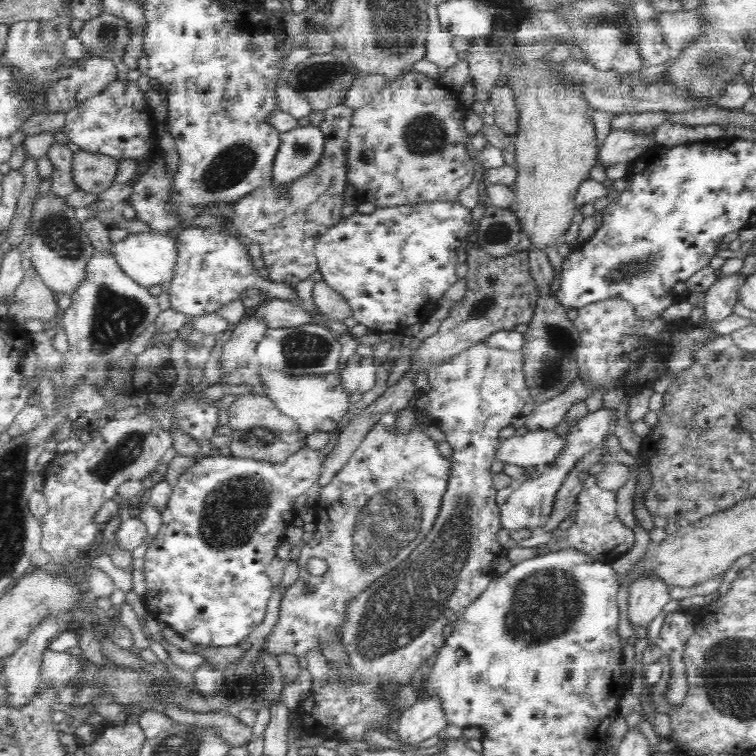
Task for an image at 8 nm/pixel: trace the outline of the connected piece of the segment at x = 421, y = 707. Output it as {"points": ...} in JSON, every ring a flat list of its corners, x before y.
{"points":[[438,701,416,702,406,712,401,714,398,721,396,736,402,744,417,747,424,740,436,736,440,730,446,728,447,720,440,711]]}

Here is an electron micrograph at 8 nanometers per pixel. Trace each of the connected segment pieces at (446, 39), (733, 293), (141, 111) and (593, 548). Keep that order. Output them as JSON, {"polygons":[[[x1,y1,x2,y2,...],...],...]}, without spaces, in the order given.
{"polygons":[[[428,6,429,26,425,40,425,55,423,58,434,62,438,66,449,67,459,61,458,50,454,47,455,39,453,35,442,28,438,8,436,6]],[[740,273,718,280,706,293,704,310,710,319,723,319,734,315,737,302,737,290,740,288,744,276]],[[122,76,112,80,104,91,85,98,74,110,66,113,65,131,70,141,94,154,111,156,116,162,134,162,136,172,126,186,135,186,142,178,142,164,148,164,159,153,157,124,152,104,144,97,136,82]],[[590,474,584,480,584,486,578,496,576,523,568,530,554,532,559,538,555,542,548,543,548,548,544,552,572,545,580,551,588,552,597,560,604,560,609,564,622,557,634,544,634,532,626,528,618,519,616,496,616,490,605,490,597,486,594,474]]]}

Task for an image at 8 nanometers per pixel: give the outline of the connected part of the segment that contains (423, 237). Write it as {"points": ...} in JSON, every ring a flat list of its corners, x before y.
{"points":[[435,200,432,202,424,202,424,204,402,204,402,206,376,207,371,214,354,213,353,215,341,218,340,222,334,224,324,236,316,243,315,253,317,258,317,268,322,273,324,281,330,287,336,289,352,307,353,317,358,320,360,324,364,324,372,331,380,330,380,332,391,332,393,330,401,329,402,327,414,326,414,324,421,324,432,311,439,306,438,299,444,292,456,282,458,272,456,271,456,264,458,264,458,254,456,250,464,244,466,236,470,230,469,225,472,222,472,209,464,206,458,201,454,200]]}

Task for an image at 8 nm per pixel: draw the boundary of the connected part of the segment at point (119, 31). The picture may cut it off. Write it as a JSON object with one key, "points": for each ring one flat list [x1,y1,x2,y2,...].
{"points":[[105,13,86,21,78,41,89,57,120,61,126,54,126,46,132,38,131,23,122,16]]}

